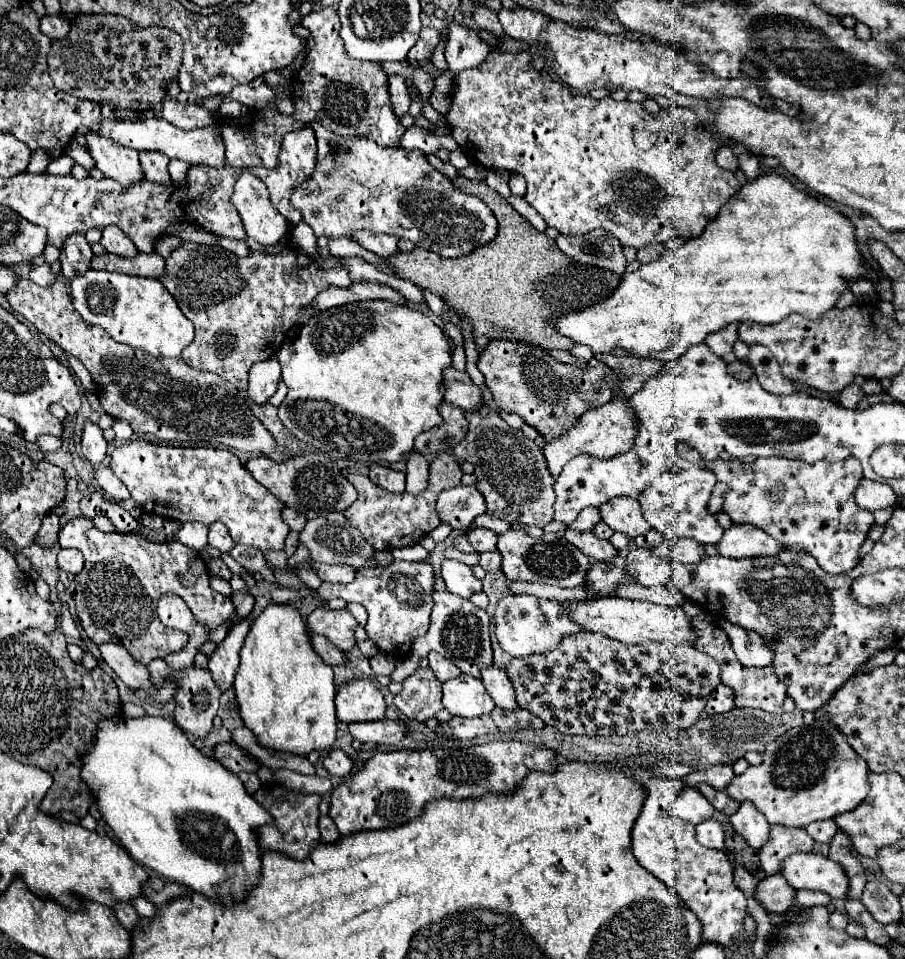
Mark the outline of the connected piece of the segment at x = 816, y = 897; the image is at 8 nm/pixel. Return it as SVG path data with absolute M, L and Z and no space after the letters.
M799 891L797 893L799 907L815 907L815 905L829 905L829 903L833 903L833 899L823 893L815 893L815 891Z

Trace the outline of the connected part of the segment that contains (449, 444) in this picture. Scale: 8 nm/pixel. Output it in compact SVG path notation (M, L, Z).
M443 403L439 407L439 411L441 411L441 417L445 419L445 423L441 427L435 427L433 431L425 431L425 433L417 435L417 439L415 439L415 449L421 455L449 451L457 443L461 443L467 435L467 419L459 407Z

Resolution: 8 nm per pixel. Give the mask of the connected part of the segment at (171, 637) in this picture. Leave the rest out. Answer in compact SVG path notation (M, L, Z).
M77 517L77 519L71 519L59 531L59 545L71 545L71 547L79 549L85 557L83 571L77 573L75 579L73 579L73 599L75 599L75 605L77 605L79 621L81 621L87 637L91 641L95 641L95 645L103 645L103 643L109 643L109 641L121 643L133 655L133 659L139 661L141 665L149 665L153 659L165 657L167 653L181 651L189 643L189 633L165 627L159 621L157 601L163 593L179 595L187 603L187 607L191 609L195 619L201 625L205 625L209 631L215 631L223 623L235 623L235 621L239 623L239 617L237 617L237 611L235 611L231 599L209 587L207 565L201 559L199 551L193 551L179 541L151 543L151 541L139 537L137 533L101 533L93 525L91 519Z

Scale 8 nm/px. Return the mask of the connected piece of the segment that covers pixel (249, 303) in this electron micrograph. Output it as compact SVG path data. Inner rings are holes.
M185 241L167 259L167 273L165 277L161 277L161 283L175 297L183 315L195 325L195 339L181 353L181 359L195 369L217 373L221 379L233 383L239 391L247 391L247 373L251 365L275 357L279 351L279 343L285 341L289 329L295 325L303 325L311 317L311 313L305 311L305 305L309 305L321 289L329 285L349 287L351 279L347 269L319 269L319 265L311 257L299 253L291 245L287 245L281 255L251 251L249 257L239 259L219 245L207 247Z

